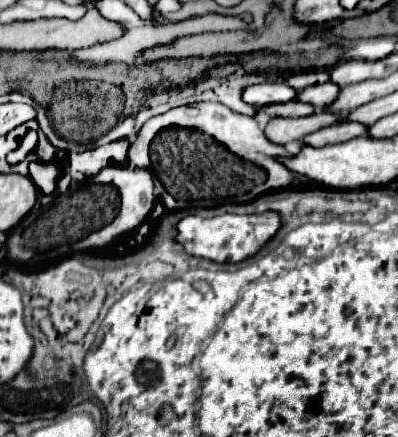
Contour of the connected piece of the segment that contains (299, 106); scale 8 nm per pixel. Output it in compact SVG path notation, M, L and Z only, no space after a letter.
M287 102L287 104L275 104L275 106L263 106L265 112L273 116L285 116L285 118L299 118L299 116L309 116L315 114L315 106L303 104L303 102Z

